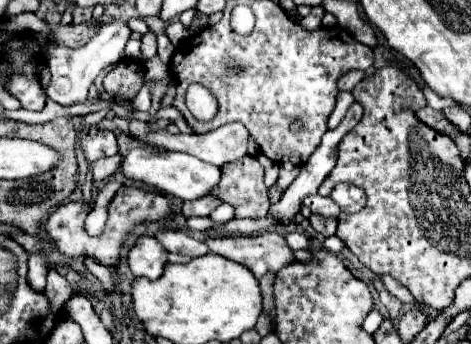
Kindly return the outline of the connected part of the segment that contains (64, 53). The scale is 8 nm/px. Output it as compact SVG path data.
M115 20L111 24L103 24L101 30L81 48L67 48L67 46L57 46L57 44L47 44L45 60L51 66L51 84L47 88L47 96L61 106L73 106L77 102L87 102L89 86L97 78L97 74L103 68L107 68L107 66L125 58L125 44L129 40L129 34L131 34L129 26L125 22Z

